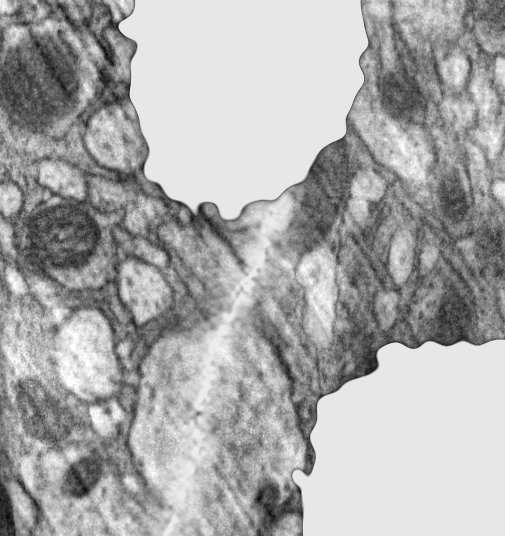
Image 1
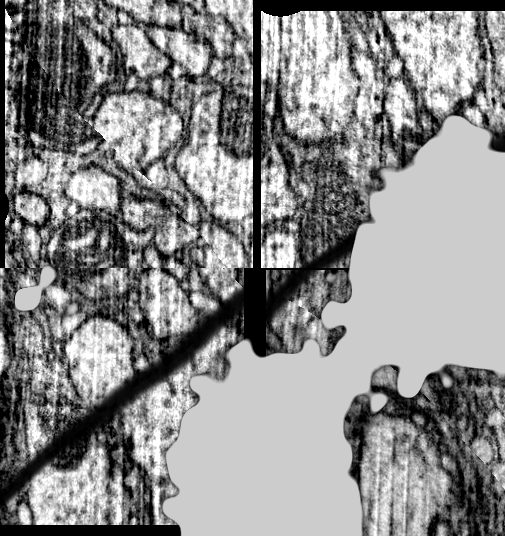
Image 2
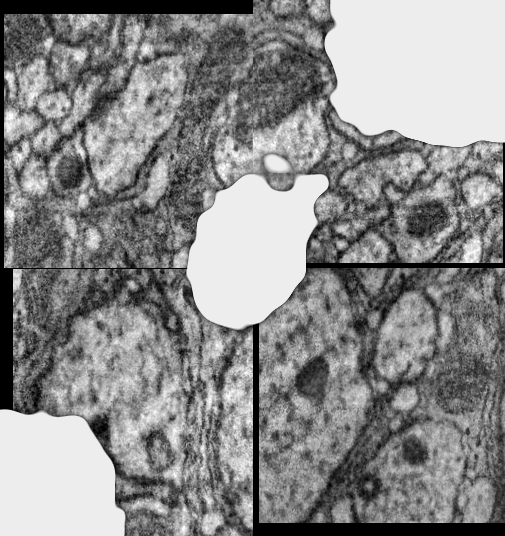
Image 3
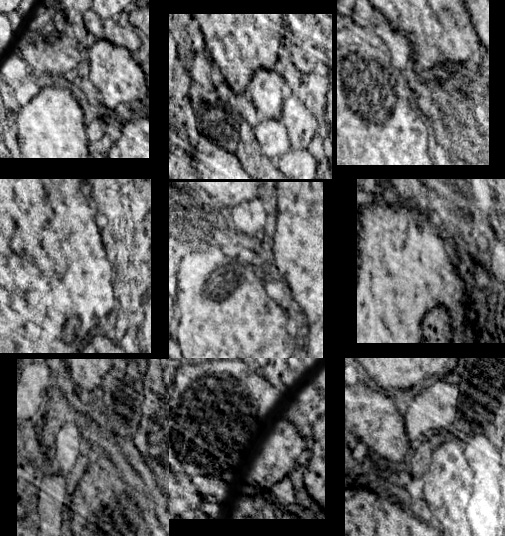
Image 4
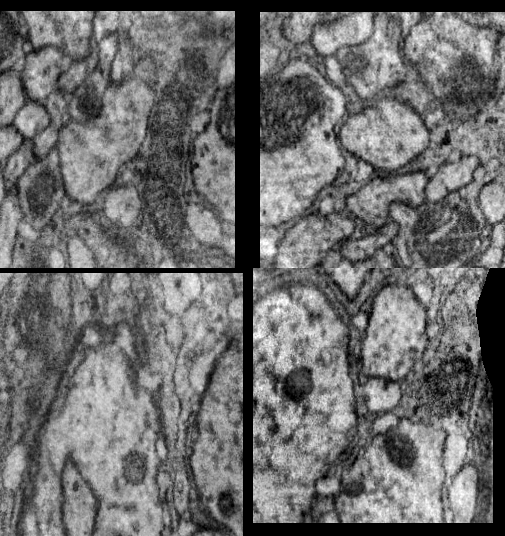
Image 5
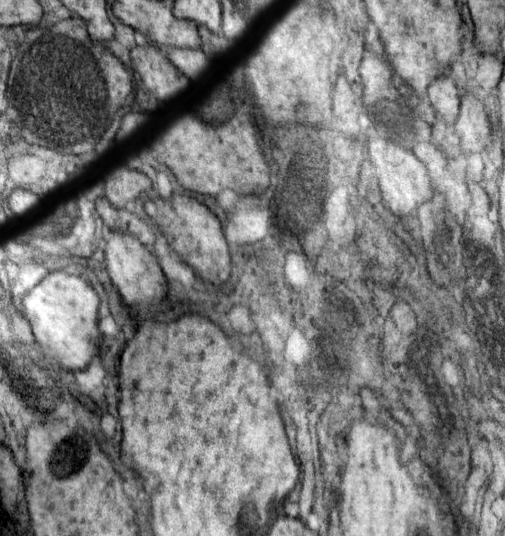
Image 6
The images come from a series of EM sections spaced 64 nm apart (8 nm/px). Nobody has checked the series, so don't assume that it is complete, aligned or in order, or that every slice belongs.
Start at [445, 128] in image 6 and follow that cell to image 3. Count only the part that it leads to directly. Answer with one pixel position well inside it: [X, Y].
[55, 106]

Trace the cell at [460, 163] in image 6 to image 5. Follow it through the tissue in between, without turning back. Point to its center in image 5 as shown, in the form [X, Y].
[0, 144]

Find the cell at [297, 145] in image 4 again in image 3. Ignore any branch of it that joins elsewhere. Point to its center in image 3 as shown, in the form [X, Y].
[33, 80]

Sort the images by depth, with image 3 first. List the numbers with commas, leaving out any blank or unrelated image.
3, 5, 1, 4, 2, 6

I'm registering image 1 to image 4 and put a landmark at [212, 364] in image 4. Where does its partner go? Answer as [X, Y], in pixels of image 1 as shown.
[36, 23]

